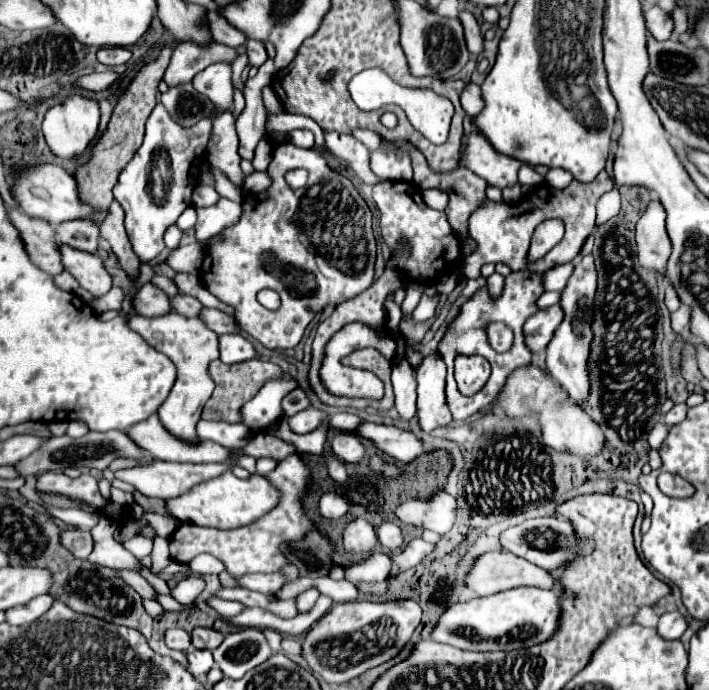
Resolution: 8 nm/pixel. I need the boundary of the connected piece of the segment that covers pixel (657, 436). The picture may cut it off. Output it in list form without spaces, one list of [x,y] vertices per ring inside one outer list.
[[[658,423],[658,425],[648,433],[648,443],[650,443],[652,449],[660,449],[660,445],[662,445],[664,439],[667,437],[668,429],[664,423]]]

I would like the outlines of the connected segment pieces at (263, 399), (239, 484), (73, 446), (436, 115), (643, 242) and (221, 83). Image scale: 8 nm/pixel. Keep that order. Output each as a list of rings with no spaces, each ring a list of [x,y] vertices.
[[[290,375],[268,381],[262,391],[258,391],[258,395],[242,407],[244,425],[248,425],[254,433],[266,431],[276,419],[282,417],[282,397],[292,389],[296,389],[296,381]]]
[[[226,469],[226,473],[194,485],[194,489],[190,489],[188,493],[166,499],[166,511],[182,523],[234,529],[238,525],[248,525],[250,521],[256,521],[258,517],[262,517],[262,513],[268,513],[274,503],[278,503],[278,491],[262,475],[238,479],[232,469]]]
[[[88,431],[84,437],[80,439],[70,439],[68,435],[62,437],[52,437],[50,441],[46,441],[44,445],[40,445],[30,457],[18,461],[14,465],[14,469],[18,471],[20,477],[30,477],[30,475],[40,475],[44,471],[64,471],[66,467],[94,467],[94,469],[106,469],[116,457],[136,457],[142,461],[142,465],[152,463],[152,459],[148,457],[146,451],[142,451],[128,435],[124,435],[122,431],[106,431],[106,433],[98,433],[98,431]]]
[[[366,69],[366,71],[360,71],[358,75],[354,75],[350,81],[348,81],[348,91],[364,91],[364,89],[370,89],[370,93],[378,91],[380,93],[380,101],[394,101],[396,105],[400,105],[408,117],[408,121],[412,123],[412,127],[416,131],[420,131],[428,141],[440,145],[446,141],[448,137],[448,129],[450,129],[450,119],[452,119],[452,103],[450,99],[438,95],[438,93],[432,93],[430,89],[408,89],[408,87],[402,87],[398,83],[394,83],[382,69]]]
[[[652,199],[636,223],[638,259],[644,267],[664,275],[670,257],[670,239],[666,233],[666,211],[658,199]]]
[[[226,61],[212,63],[204,71],[200,71],[192,79],[192,83],[194,83],[194,89],[198,89],[198,93],[204,93],[216,105],[216,113],[212,117],[226,111],[232,105],[234,91],[232,91],[232,65],[230,63]]]

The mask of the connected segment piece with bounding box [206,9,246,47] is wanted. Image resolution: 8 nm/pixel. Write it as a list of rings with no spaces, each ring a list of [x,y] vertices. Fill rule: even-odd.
[[[208,9],[206,19],[208,19],[208,31],[214,41],[230,45],[230,47],[244,45],[246,35],[242,31],[238,31],[234,25],[230,25],[216,9]]]

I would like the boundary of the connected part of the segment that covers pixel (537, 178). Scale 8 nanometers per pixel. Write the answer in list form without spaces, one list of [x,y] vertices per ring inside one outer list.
[[[523,164],[518,172],[518,181],[521,185],[541,184],[544,178],[531,166]]]

